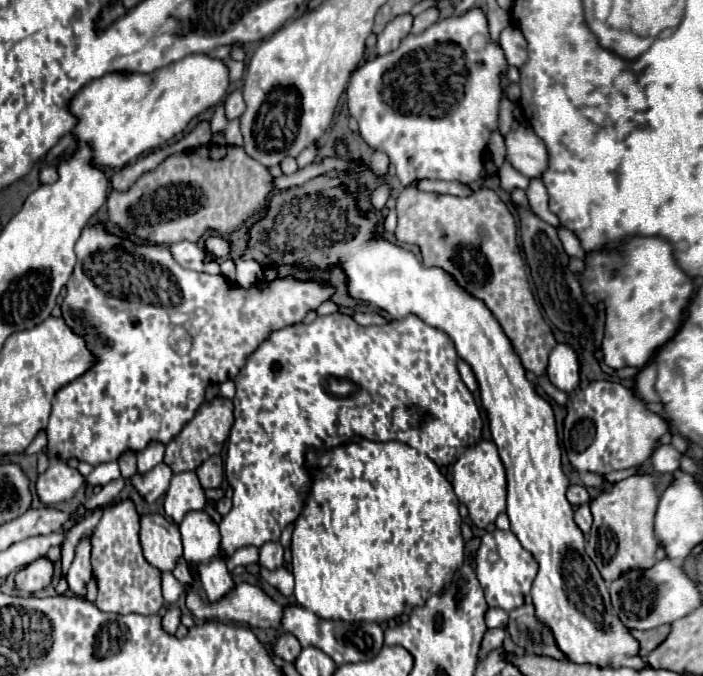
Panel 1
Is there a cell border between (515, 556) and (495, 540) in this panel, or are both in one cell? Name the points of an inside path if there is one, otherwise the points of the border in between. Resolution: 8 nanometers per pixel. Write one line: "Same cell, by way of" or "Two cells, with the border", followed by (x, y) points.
Same cell, by way of (503, 551)

